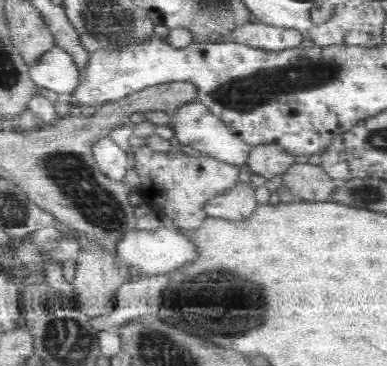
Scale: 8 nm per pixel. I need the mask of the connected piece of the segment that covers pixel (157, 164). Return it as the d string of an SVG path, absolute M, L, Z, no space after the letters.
M142 146L132 157L135 172L140 178L136 192L156 215L163 221L186 232L196 229L196 223L203 223L209 215L204 210L208 200L220 191L232 187L238 179L238 167L216 159L196 159L178 148L160 152L150 146Z

